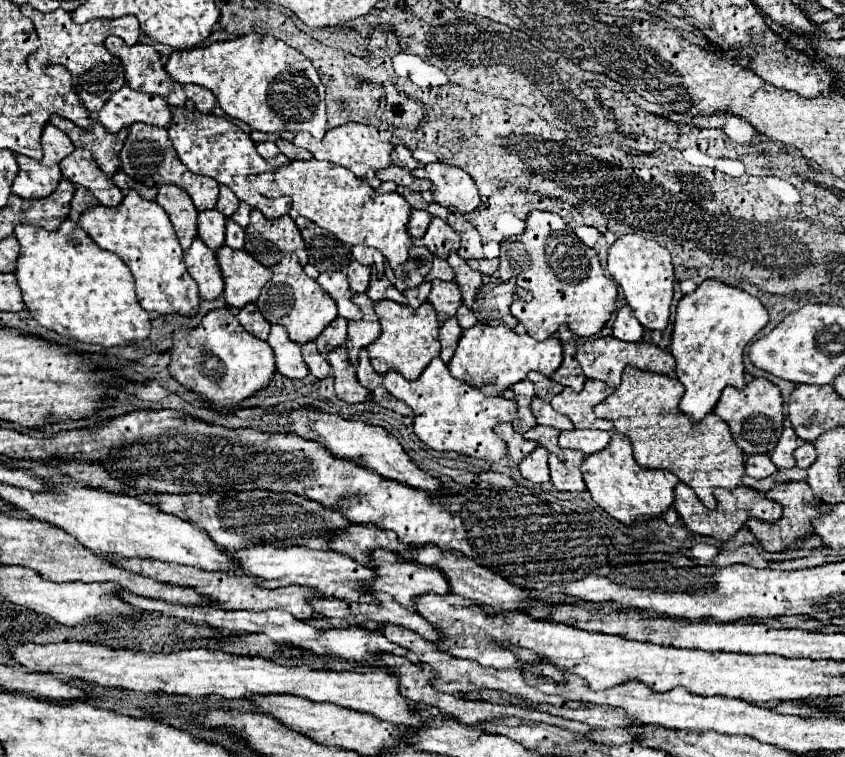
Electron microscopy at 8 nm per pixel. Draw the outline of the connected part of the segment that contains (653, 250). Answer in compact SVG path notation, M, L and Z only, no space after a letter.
M623 235L609 247L607 275L611 275L619 283L629 307L643 327L657 331L663 331L667 327L675 277L671 255L665 247L639 235Z

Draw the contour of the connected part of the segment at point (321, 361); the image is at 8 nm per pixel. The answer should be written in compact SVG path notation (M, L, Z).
M309 341L309 343L303 343L301 345L301 351L303 351L303 359L309 367L309 373L317 379L323 379L323 377L329 377L331 375L331 365L327 363L325 355L317 351L317 345L315 341Z

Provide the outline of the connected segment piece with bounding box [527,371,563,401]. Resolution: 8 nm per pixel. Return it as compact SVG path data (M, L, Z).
M531 371L531 373L527 375L527 379L533 381L535 393L537 393L539 397L543 397L545 401L551 401L551 397L557 395L557 393L561 393L561 389L563 389L559 383L553 383L547 375L537 373L537 371Z

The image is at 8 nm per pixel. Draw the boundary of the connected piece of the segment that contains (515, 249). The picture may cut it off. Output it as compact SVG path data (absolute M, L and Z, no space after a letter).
M531 211L525 225L525 233L501 243L499 255L499 277L515 279L517 287L533 295L529 303L513 301L511 315L537 341L553 335L561 323L579 337L597 335L615 307L617 287L601 269L595 249L585 247L557 213Z

